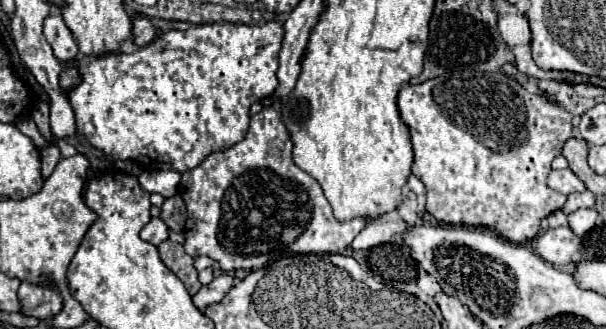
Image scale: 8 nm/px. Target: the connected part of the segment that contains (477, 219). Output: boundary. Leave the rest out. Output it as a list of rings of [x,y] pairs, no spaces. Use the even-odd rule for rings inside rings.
[[[449,72],[447,76],[437,76],[437,78],[421,82],[421,84],[405,84],[399,90],[397,108],[399,108],[401,120],[409,128],[409,136],[411,136],[411,144],[413,144],[413,152],[415,152],[413,174],[427,186],[427,206],[425,206],[425,210],[429,214],[433,214],[439,222],[485,226],[485,228],[491,228],[491,230],[499,232],[501,236],[505,236],[511,242],[523,244],[523,242],[529,242],[537,236],[541,218],[549,216],[555,210],[561,210],[563,204],[567,202],[565,194],[555,192],[547,186],[547,176],[551,172],[551,160],[561,154],[561,148],[563,148],[565,140],[569,140],[573,136],[571,114],[563,106],[559,106],[559,104],[551,102],[549,98],[545,98],[543,94],[527,92],[515,78],[511,78],[507,74],[501,74],[501,72]]]

